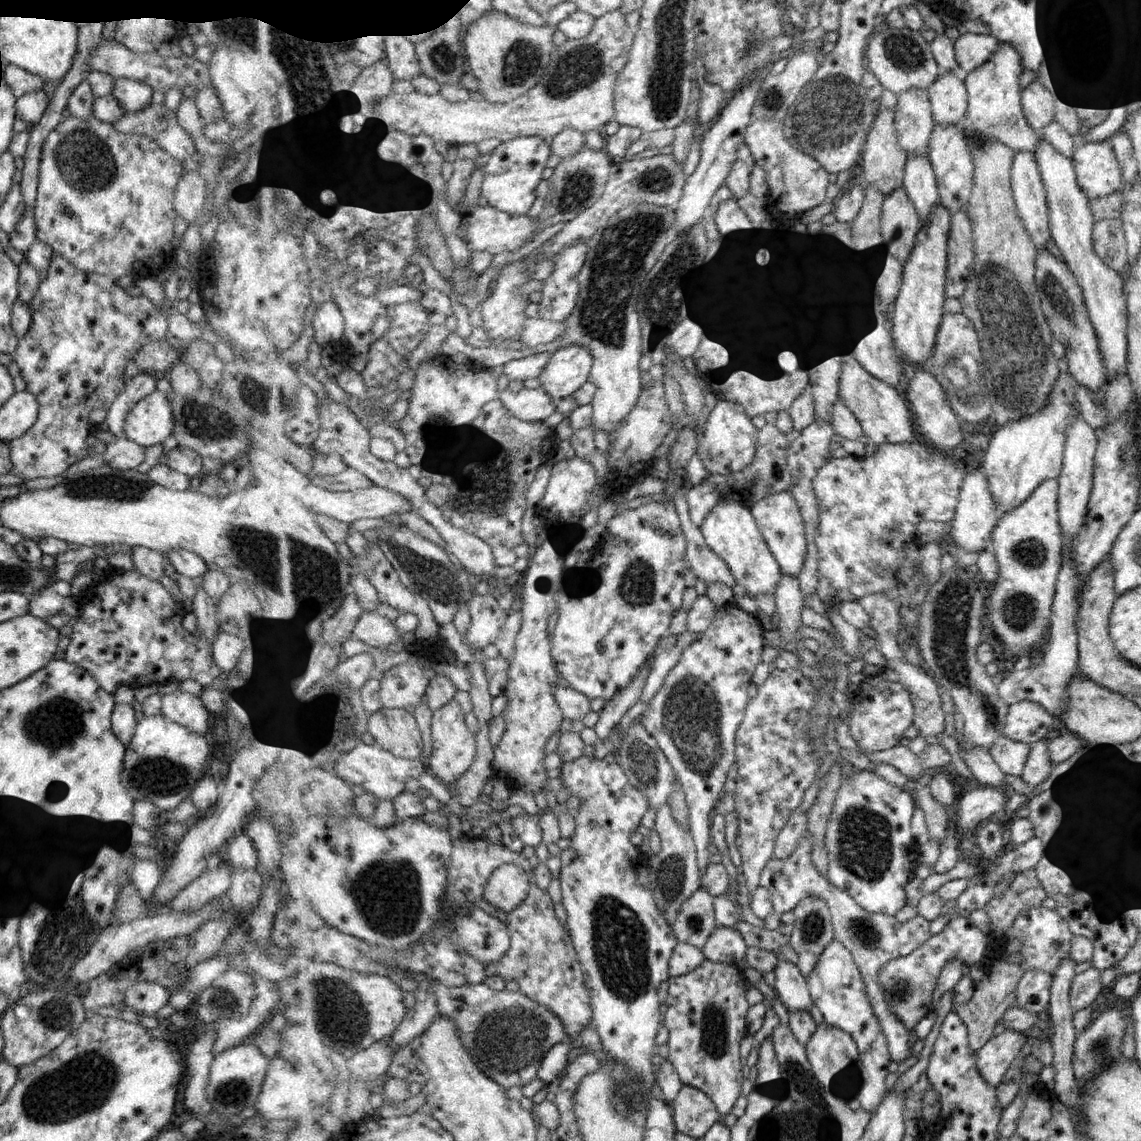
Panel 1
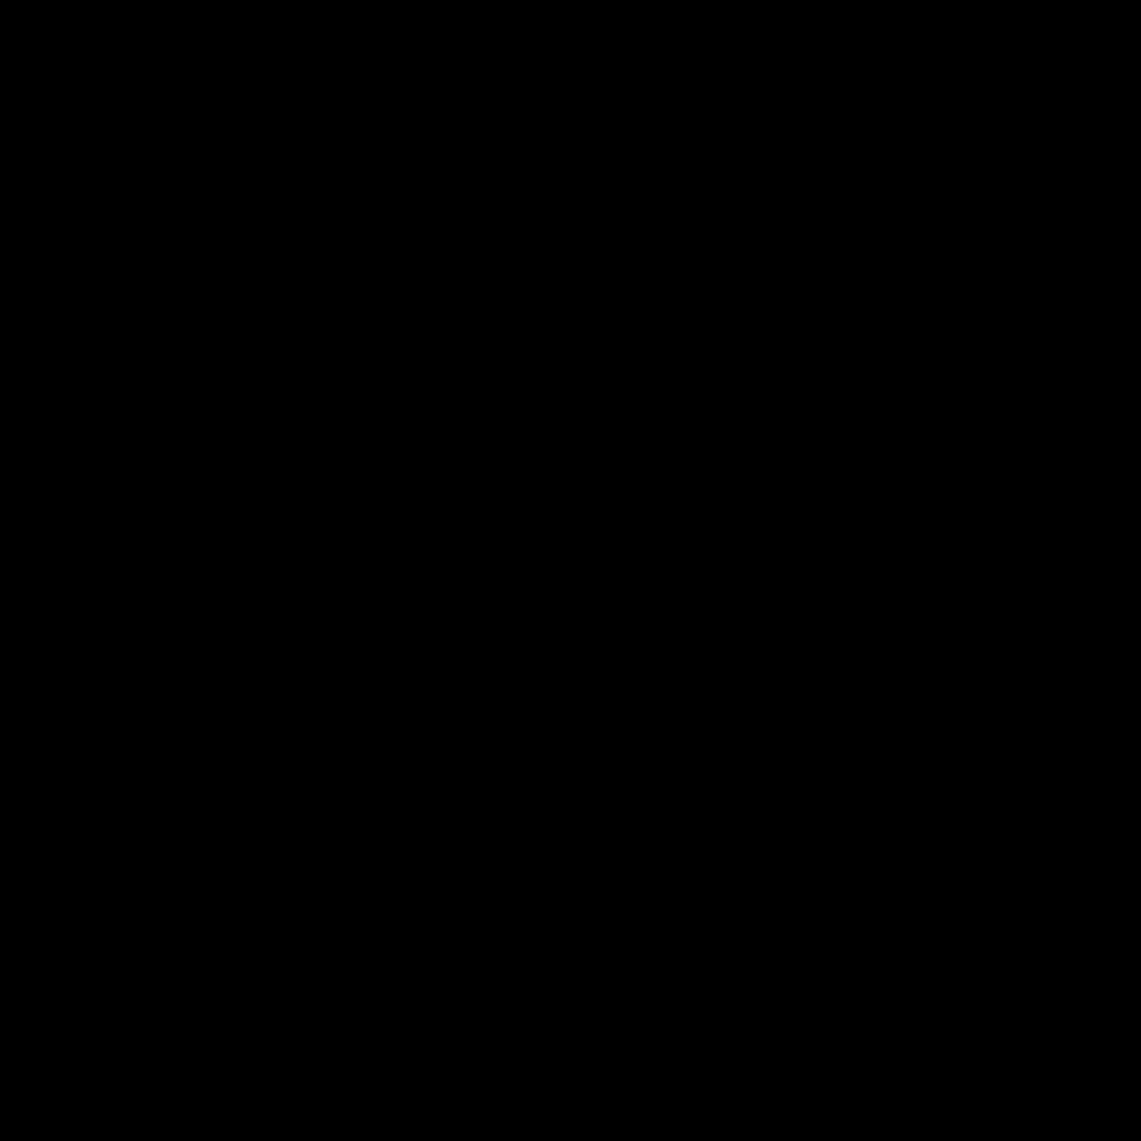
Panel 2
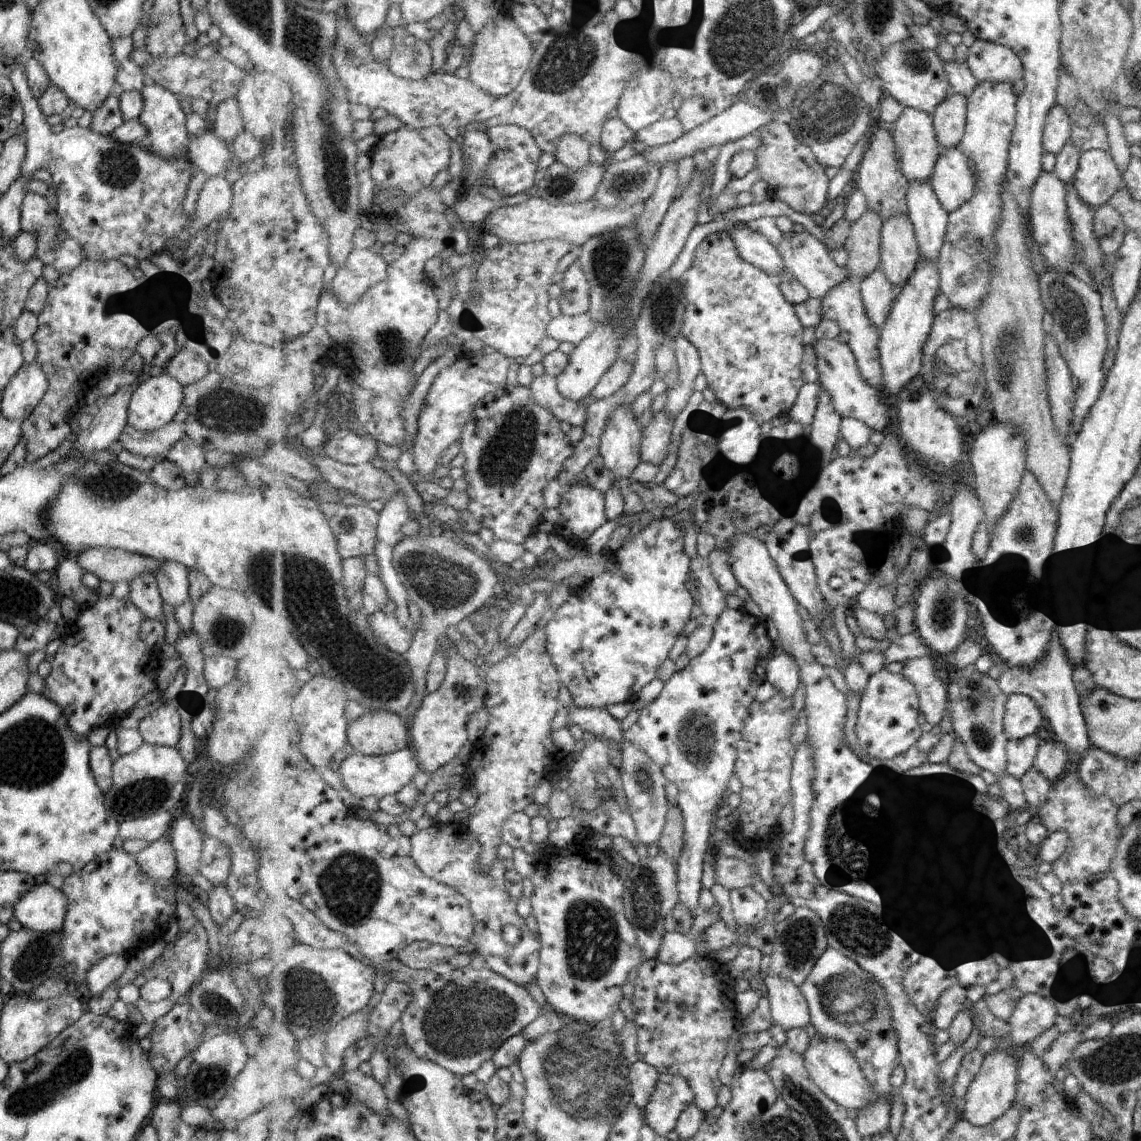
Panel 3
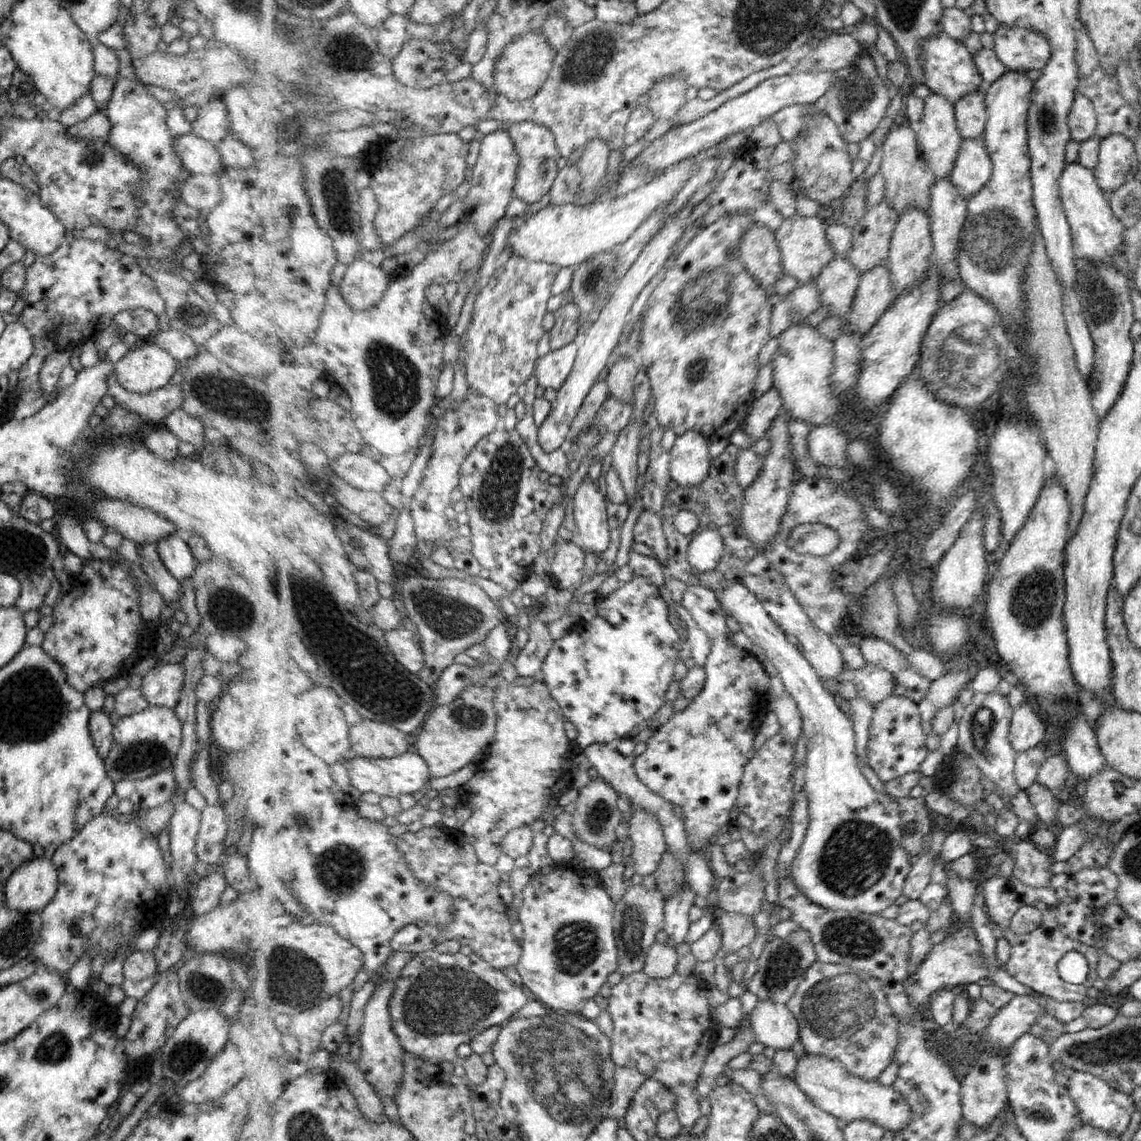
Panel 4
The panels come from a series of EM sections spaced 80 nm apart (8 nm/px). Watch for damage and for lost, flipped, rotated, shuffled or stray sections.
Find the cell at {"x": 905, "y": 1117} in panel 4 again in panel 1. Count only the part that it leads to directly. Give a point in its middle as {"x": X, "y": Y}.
{"x": 834, "y": 1056}

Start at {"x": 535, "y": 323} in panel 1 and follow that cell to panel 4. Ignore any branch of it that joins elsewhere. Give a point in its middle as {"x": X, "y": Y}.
{"x": 556, "y": 369}

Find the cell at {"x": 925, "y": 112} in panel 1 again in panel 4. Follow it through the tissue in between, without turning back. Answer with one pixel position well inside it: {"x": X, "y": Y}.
{"x": 937, "y": 132}

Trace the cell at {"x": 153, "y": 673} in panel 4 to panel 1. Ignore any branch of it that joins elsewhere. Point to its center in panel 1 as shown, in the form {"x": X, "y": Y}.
{"x": 187, "y": 710}

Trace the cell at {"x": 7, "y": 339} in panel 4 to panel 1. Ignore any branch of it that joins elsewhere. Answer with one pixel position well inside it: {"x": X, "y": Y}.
{"x": 7, "y": 424}

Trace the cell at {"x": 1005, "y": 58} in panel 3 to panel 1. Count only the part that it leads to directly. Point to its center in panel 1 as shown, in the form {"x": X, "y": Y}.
{"x": 973, "y": 50}

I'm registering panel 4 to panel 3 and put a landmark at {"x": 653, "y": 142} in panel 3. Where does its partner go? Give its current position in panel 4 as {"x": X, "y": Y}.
{"x": 678, "y": 127}

